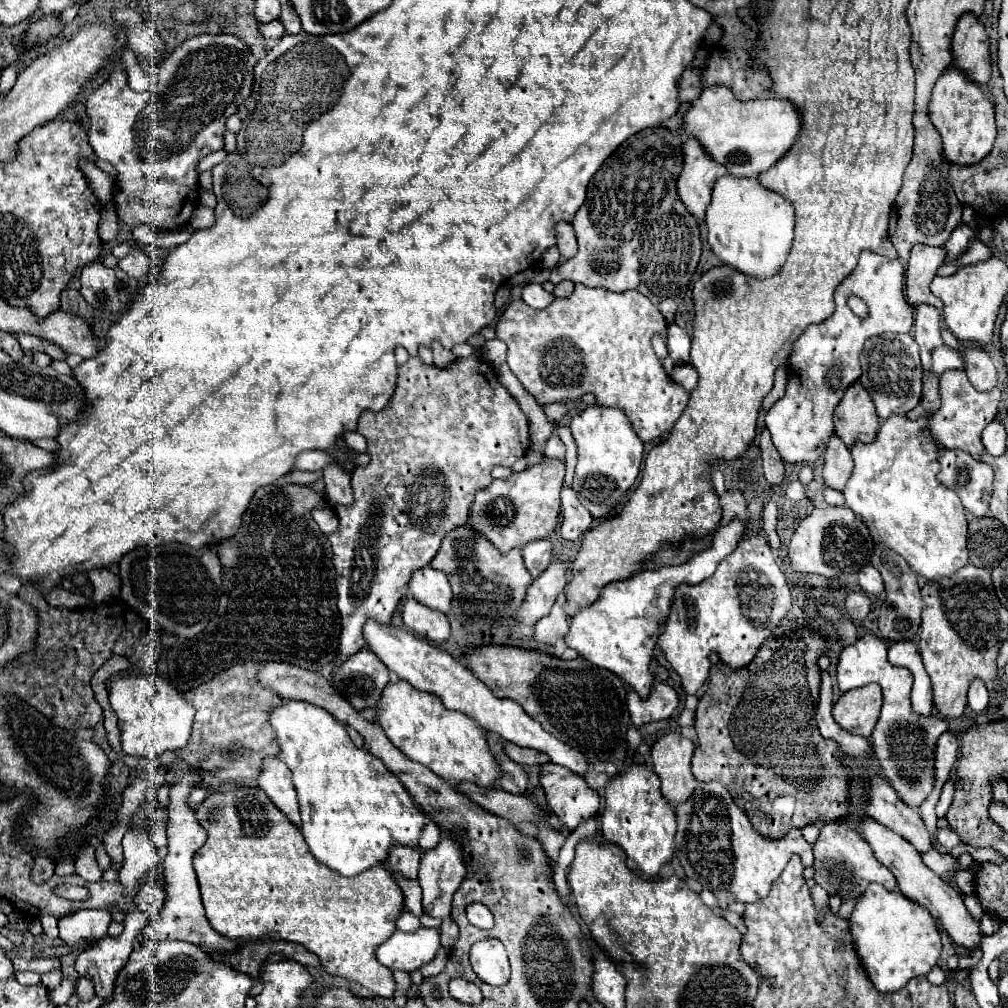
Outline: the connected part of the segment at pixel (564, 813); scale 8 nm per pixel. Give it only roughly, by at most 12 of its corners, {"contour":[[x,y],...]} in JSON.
{"contour":[[540,767],[550,811],[568,827],[598,815],[600,797],[566,767]]}

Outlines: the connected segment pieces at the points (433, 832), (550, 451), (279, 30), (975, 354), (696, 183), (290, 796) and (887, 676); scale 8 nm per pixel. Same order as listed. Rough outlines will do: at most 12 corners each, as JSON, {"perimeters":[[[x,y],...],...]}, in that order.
{"perimeters":[[[428,821],[420,833],[418,845],[422,849],[436,847],[440,827]],[[550,435],[544,455],[564,459],[560,437]],[[270,21],[260,25],[264,39],[284,37],[282,21]],[[974,343],[966,345],[964,369],[978,391],[996,387],[990,355]],[[698,139],[684,143],[678,191],[688,211],[704,221],[716,179],[726,167]],[[266,757],[258,787],[300,825],[296,789],[288,767]],[[868,633],[844,647],[840,691],[878,683],[874,757],[908,807],[934,791],[934,757],[948,729],[910,703],[912,673]]]}

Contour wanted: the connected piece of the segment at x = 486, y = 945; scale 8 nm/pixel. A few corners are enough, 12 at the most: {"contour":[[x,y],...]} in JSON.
{"contour":[[484,939],[470,951],[476,975],[490,985],[510,977],[500,939]]}

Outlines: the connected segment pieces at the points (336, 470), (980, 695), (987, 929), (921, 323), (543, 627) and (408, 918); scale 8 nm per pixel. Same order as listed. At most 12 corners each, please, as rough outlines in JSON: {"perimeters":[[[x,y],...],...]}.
{"perimeters":[[[338,465],[324,467],[330,503],[352,503],[350,475]],[[974,679],[968,689],[968,705],[974,711],[988,707],[986,683]],[[992,913],[980,919],[980,931],[992,935],[1000,929],[1000,919]],[[916,305],[914,339],[924,369],[930,369],[932,347],[942,345],[940,313]],[[566,589],[536,623],[536,641],[554,645],[568,631]],[[410,909],[398,917],[398,929],[414,931],[420,927],[418,917]]]}

